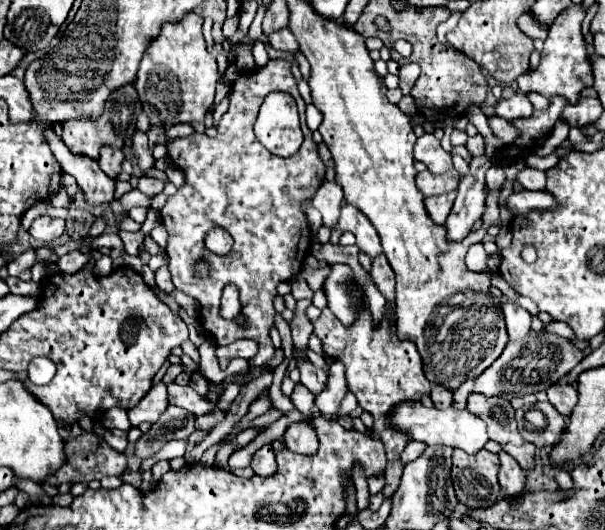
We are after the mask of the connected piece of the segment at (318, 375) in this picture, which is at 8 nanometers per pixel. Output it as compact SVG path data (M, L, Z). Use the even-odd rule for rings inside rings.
M293 355L297 359L297 367L301 371L301 383L305 383L305 387L313 393L313 395L319 395L327 383L327 375L323 369L315 367L309 359L301 361L297 355Z

